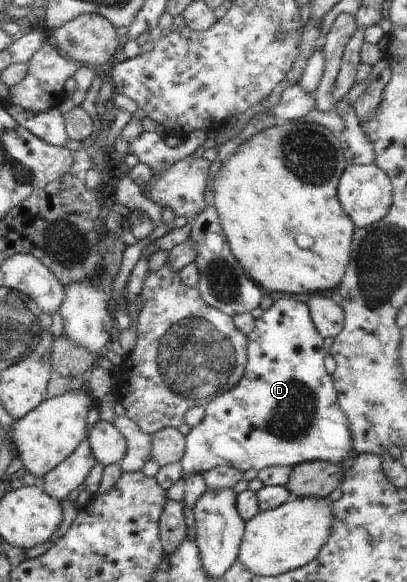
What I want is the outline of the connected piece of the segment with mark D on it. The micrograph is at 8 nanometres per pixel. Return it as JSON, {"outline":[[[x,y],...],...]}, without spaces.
{"outline":[[[284,295],[278,300],[274,300],[273,304],[268,310],[265,310],[263,315],[256,320],[255,329],[247,336],[249,361],[246,365],[244,377],[241,381],[227,393],[218,395],[209,405],[206,407],[206,416],[199,425],[192,427],[187,435],[180,433],[177,428],[165,428],[156,434],[152,435],[153,447],[152,447],[152,459],[159,467],[165,467],[181,462],[183,473],[185,477],[191,474],[206,474],[208,471],[215,469],[219,466],[231,466],[238,470],[251,471],[256,469],[258,472],[261,470],[273,467],[273,466],[293,466],[299,465],[303,462],[310,461],[326,461],[333,462],[341,465],[341,461],[351,453],[351,450],[355,450],[353,447],[353,436],[351,423],[348,415],[343,411],[339,402],[339,392],[336,388],[334,377],[327,371],[325,371],[325,351],[321,348],[321,345],[325,345],[325,338],[321,335],[321,332],[317,329],[316,323],[313,321],[310,307],[308,302],[297,301],[293,295]]]}

